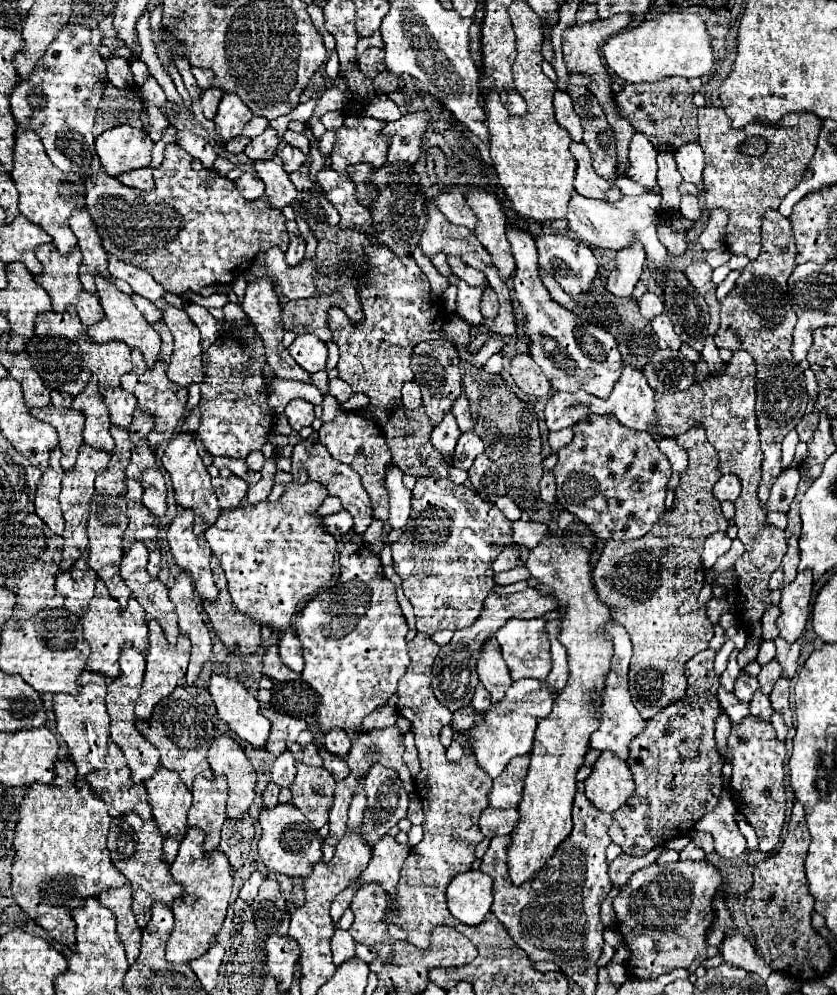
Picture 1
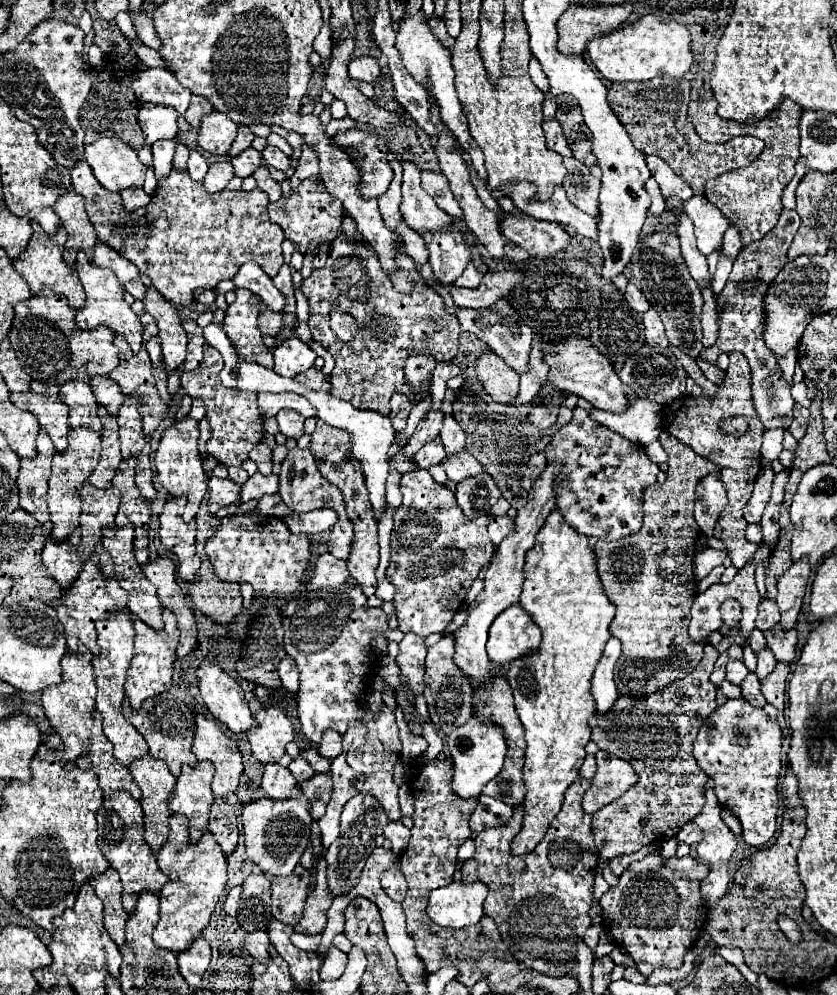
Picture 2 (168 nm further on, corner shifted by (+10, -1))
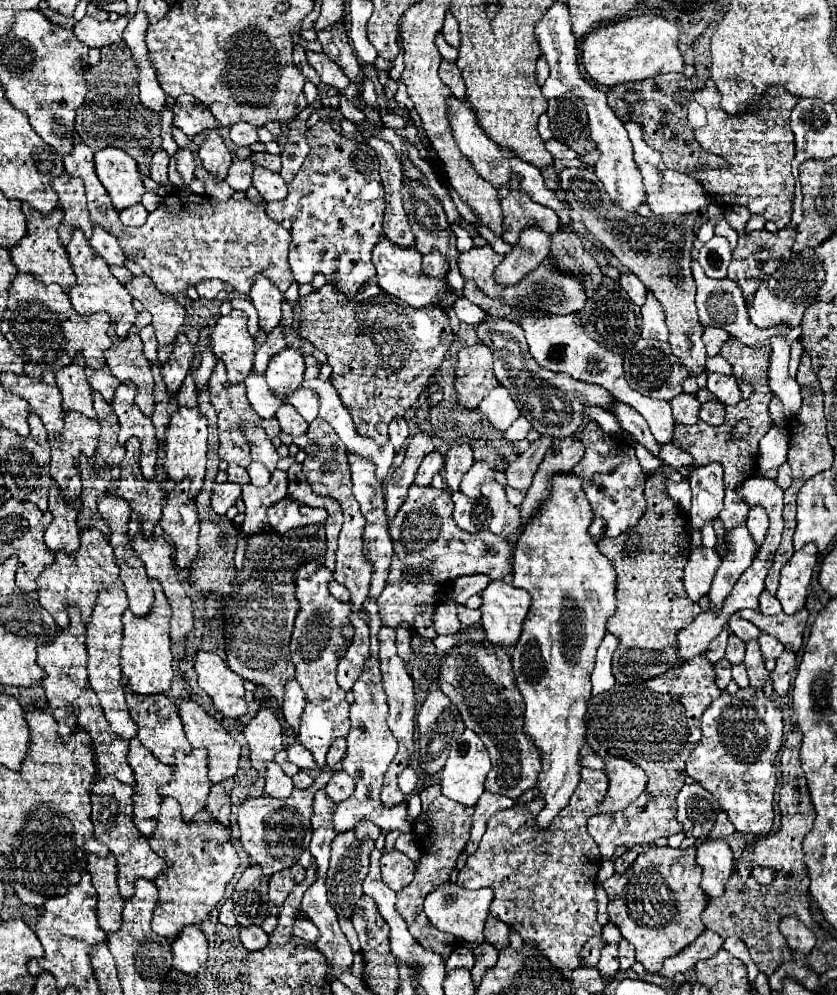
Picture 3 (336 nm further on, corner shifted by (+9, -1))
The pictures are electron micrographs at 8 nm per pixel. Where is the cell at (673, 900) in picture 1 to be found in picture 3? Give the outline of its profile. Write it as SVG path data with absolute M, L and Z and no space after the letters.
M651 847L623 875L611 875L603 887L609 895L609 919L615 923L637 953L637 961L649 971L659 973L663 961L681 953L703 931L701 913L707 905L707 895L699 887L703 869L697 867L695 847L671 849Z

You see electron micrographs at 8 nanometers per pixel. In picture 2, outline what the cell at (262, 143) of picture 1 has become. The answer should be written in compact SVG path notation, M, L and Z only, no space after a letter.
M252 147L246 149L246 151L242 151L240 155L232 157L234 175L240 177L240 179L250 177L250 175L254 173L254 169L260 167L260 163L262 163L262 155L260 155L260 151L256 151L256 149L252 149Z

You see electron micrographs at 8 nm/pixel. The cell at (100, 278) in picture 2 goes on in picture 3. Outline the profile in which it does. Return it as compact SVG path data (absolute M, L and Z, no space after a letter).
M75 231L73 237L71 237L71 243L65 247L67 249L67 255L69 255L69 261L73 265L73 271L77 275L77 285L69 291L69 299L71 299L71 305L73 309L79 313L79 315L93 315L93 313L99 313L99 311L105 311L111 315L111 319L117 323L117 335L121 339L127 339L129 335L129 329L135 325L135 317L137 317L137 311L135 307L131 305L133 297L129 295L129 291L111 275L109 271L109 265L105 263L105 259L101 259L87 243L87 239L81 235L81 231Z

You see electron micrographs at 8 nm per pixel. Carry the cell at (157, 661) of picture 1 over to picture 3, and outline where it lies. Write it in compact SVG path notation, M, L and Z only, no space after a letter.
M151 581L155 591L155 605L153 611L141 619L135 617L129 609L123 613L123 647L121 647L121 671L127 677L131 691L135 695L153 695L165 693L171 689L173 669L171 669L171 607L167 603L165 593L157 581Z

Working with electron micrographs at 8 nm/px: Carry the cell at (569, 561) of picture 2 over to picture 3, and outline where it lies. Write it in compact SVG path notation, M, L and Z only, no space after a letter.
M557 475L553 479L553 493L541 505L541 511L525 525L513 555L513 585L525 589L531 595L531 609L525 619L521 639L511 651L513 673L517 689L525 701L523 731L529 735L541 757L541 771L537 779L539 795L545 807L535 817L537 827L545 829L555 815L569 803L569 797L579 785L581 763L579 751L585 741L585 715L591 699L591 671L595 665L595 653L601 639L607 633L607 619L615 615L615 569L611 561L597 549L595 541L587 533L593 521L591 507L581 489L581 481L573 475Z

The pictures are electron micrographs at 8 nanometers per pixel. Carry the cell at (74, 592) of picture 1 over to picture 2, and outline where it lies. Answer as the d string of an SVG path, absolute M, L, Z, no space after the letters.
M48 537L48 543L44 545L42 563L46 567L46 573L54 577L62 589L66 589L82 569L82 559L78 557L78 551L72 547L72 543L56 543L52 537Z

